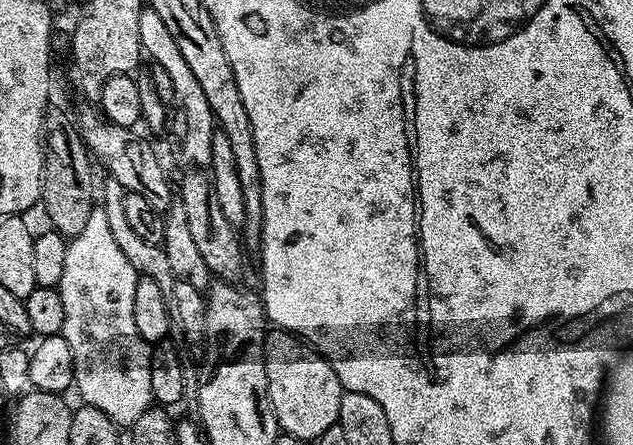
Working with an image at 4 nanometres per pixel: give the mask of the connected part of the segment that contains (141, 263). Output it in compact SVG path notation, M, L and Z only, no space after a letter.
M112 178L106 179L106 181L106 184L103 185L102 188L100 185L99 188L99 206L107 214L107 226L111 229L111 235L115 238L115 243L118 244L119 250L123 250L123 255L127 257L127 262L131 262L131 266L135 266L138 275L151 277L158 283L159 290L162 291L163 298L166 299L168 337L173 344L177 345L177 349L179 350L179 363L183 366L183 390L185 391L186 397L196 397L199 368L195 363L195 360L193 364L194 353L191 351L189 345L185 343L185 339L183 338L184 323L182 323L180 315L178 315L177 304L172 297L176 276L171 270L167 254L165 253L164 247L143 242L143 238L139 238L139 234L135 234L135 229L129 225L129 221L123 211L123 198L126 194L124 186L122 186L119 181Z

